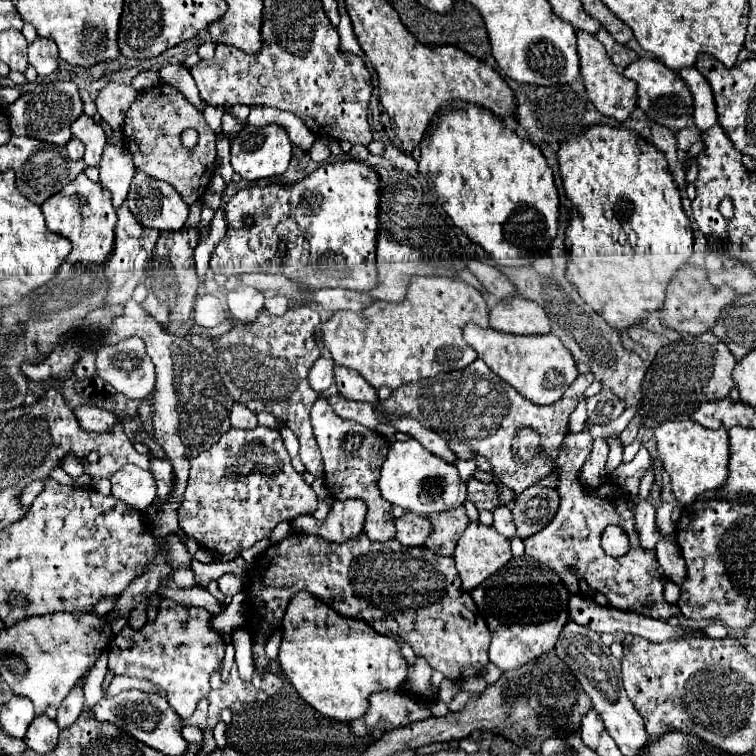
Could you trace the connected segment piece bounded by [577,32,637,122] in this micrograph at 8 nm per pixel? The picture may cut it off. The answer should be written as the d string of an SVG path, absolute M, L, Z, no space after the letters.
M577 32L577 52L579 52L579 58L581 58L581 76L583 76L583 84L585 84L589 100L605 116L615 118L617 122L625 122L629 118L629 114L635 110L635 106L637 106L635 82L625 78L619 72L619 68L611 62L605 48L601 46L601 42L593 34Z

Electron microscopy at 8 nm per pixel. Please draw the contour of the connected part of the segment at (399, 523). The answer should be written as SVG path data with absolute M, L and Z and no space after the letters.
M409 512L397 518L395 526L397 526L397 540L405 546L423 546L425 538L431 532L431 524L425 516Z

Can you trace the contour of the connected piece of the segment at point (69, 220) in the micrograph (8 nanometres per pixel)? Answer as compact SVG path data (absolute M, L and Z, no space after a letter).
M83 172L71 184L63 186L61 192L45 200L41 204L41 210L45 214L47 226L53 232L59 232L61 236L65 236L73 244L73 250L67 254L65 262L69 264L103 262L113 250L113 230L117 224L117 214L111 204L111 194L103 190L99 182L89 180Z

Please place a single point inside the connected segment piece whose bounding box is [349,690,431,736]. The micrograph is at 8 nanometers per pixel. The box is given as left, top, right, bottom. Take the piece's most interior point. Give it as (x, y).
(388, 709)

